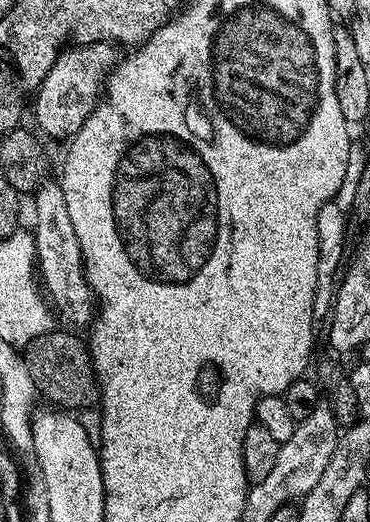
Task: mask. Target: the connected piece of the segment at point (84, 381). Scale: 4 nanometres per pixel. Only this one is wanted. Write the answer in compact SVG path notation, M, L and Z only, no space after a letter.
M53 331L31 341L22 356L30 371L30 379L36 384L37 394L48 400L45 402L64 411L80 411L76 409L88 409L91 405L93 408L99 402L100 385L92 366L92 354L83 336Z

